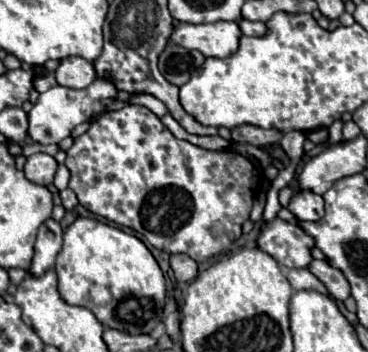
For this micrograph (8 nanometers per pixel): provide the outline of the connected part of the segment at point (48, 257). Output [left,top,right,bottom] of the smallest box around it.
[30,219,62,275]

